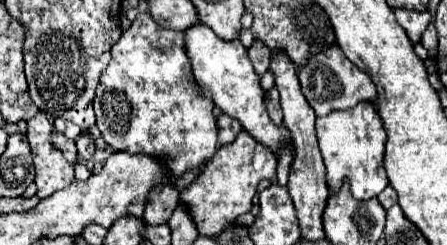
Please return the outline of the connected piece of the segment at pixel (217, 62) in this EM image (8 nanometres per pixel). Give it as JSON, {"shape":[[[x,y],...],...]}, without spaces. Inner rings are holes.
{"shape":[[[200,22],[184,30],[184,42],[186,42],[186,54],[192,64],[192,74],[198,86],[202,88],[204,96],[212,98],[216,108],[236,118],[248,134],[252,134],[260,144],[270,146],[272,152],[280,156],[280,144],[290,142],[292,138],[284,126],[274,126],[274,122],[270,120],[266,112],[266,104],[264,104],[264,92],[260,88],[260,78],[254,72],[252,62],[242,42],[240,40],[224,42],[208,26]]]}

